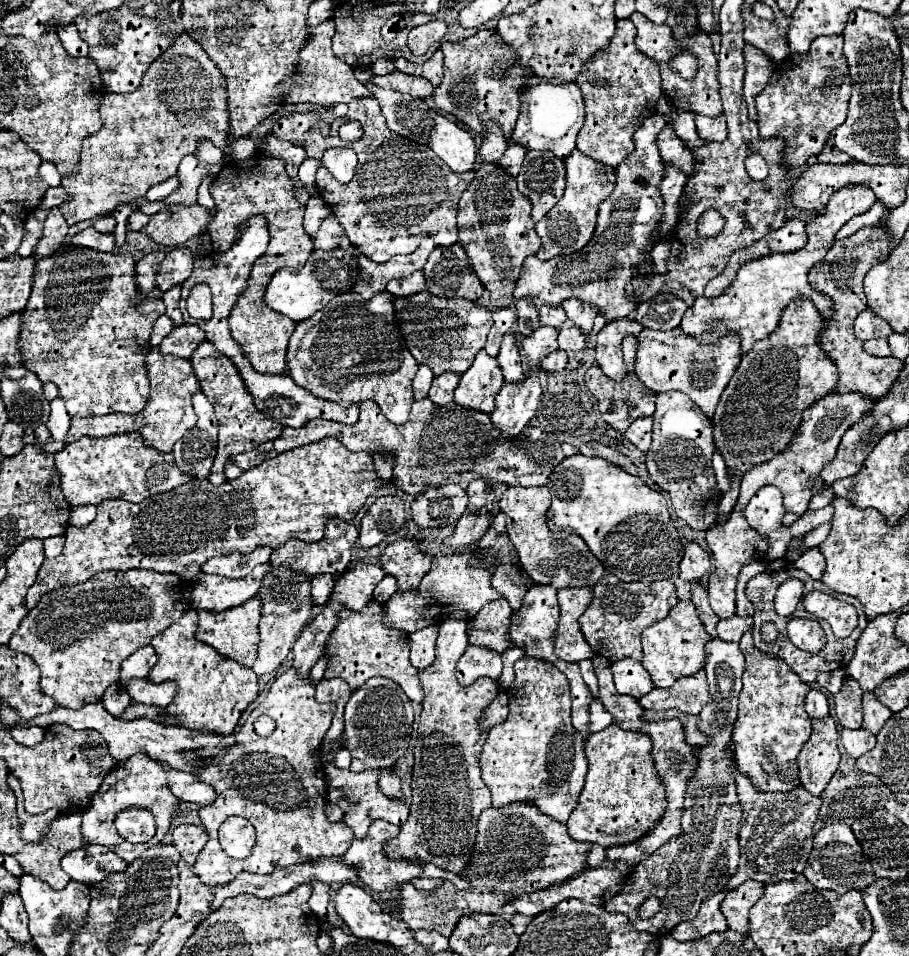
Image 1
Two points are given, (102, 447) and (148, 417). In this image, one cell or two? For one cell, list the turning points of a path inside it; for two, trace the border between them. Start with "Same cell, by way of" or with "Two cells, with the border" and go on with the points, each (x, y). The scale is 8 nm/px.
Two cells, with the border (66, 445), (80, 440), (83, 436), (105, 437), (115, 434), (137, 433), (143, 437), (144, 443), (147, 446), (155, 448), (159, 452), (172, 453)

